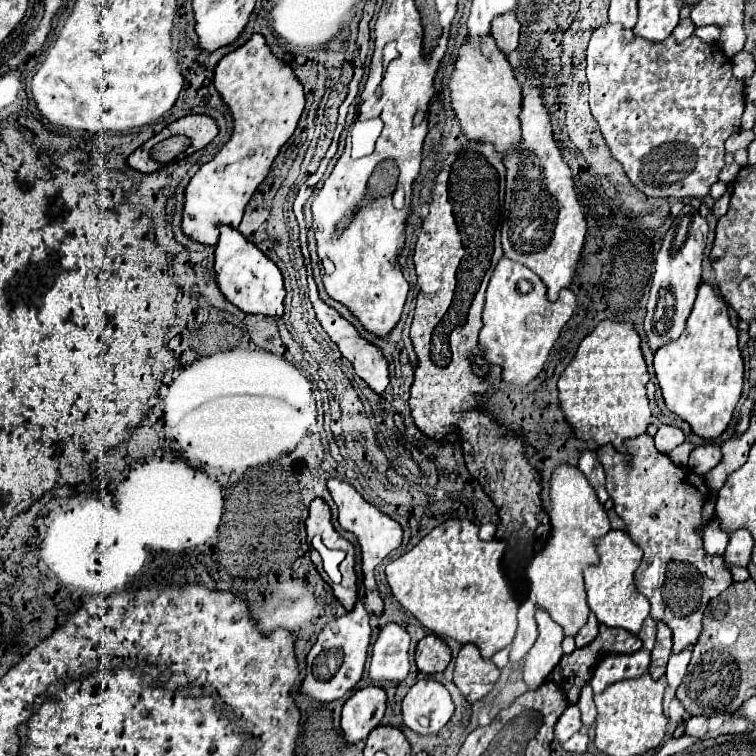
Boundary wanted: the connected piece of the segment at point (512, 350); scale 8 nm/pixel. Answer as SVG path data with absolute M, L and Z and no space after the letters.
M506 256L500 258L486 290L480 344L488 348L486 360L490 364L502 366L502 384L526 386L540 374L544 362L548 360L552 344L560 336L562 326L570 320L574 306L576 296L572 290L566 288L560 292L560 298L556 302L548 302L544 282L532 270L524 268L518 262L512 262Z

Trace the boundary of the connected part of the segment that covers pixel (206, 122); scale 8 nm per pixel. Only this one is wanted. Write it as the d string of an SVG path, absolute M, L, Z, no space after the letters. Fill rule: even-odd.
M188 114L176 122L172 122L168 126L172 136L186 136L190 138L190 146L184 150L184 156L194 154L196 150L204 148L216 134L218 134L218 126L210 116L202 116L202 114Z

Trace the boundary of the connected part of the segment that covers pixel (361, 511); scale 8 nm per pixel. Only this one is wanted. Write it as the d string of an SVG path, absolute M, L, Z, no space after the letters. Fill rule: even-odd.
M330 478L328 480L328 490L338 506L338 522L342 526L342 530L348 530L352 532L358 542L360 542L360 548L362 548L362 570L364 570L364 588L366 588L366 596L364 596L364 604L370 612L374 612L376 616L382 614L382 598L378 594L378 586L376 586L376 578L374 578L374 570L376 566L386 558L386 554L390 554L392 550L396 550L400 544L402 544L402 526L382 514L378 508L374 508L372 504L368 504L358 492L354 486L342 482L342 480L336 480L336 478Z

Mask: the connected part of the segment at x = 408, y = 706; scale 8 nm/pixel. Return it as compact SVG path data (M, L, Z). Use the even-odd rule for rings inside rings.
M418 680L402 700L404 724L418 734L436 734L452 718L454 704L444 684Z

